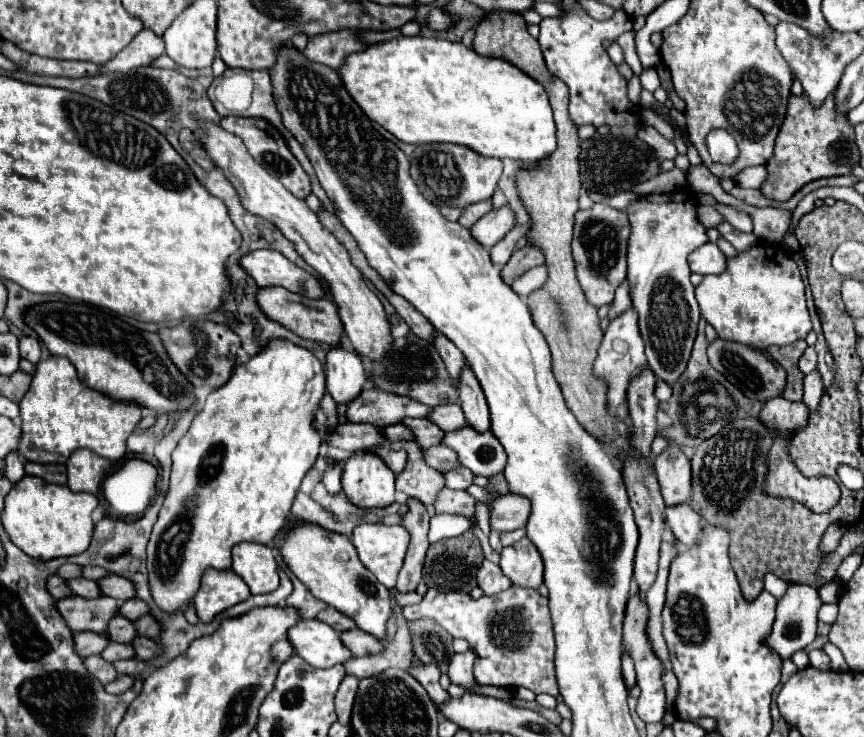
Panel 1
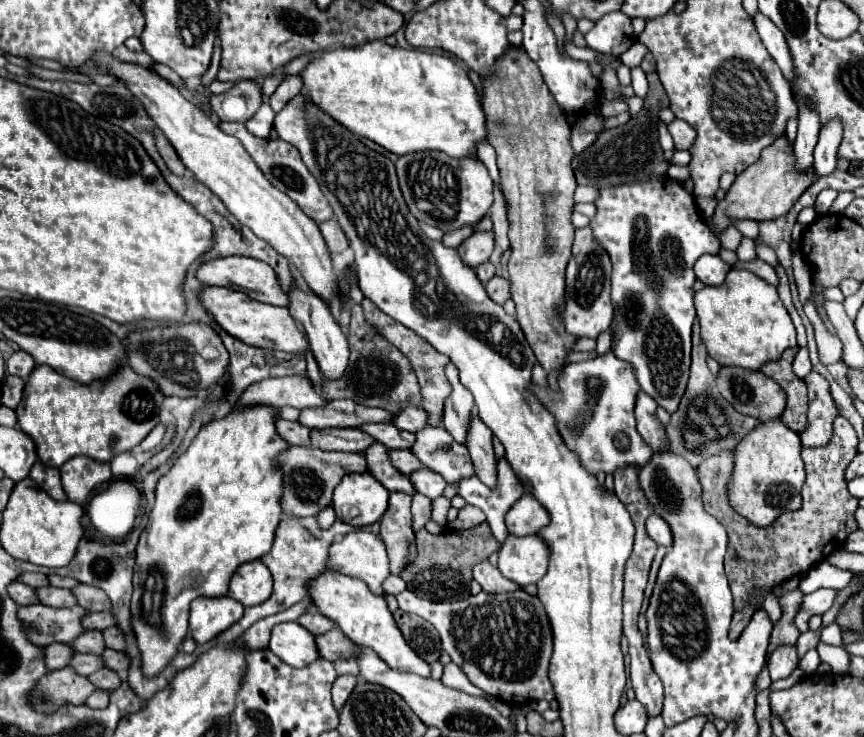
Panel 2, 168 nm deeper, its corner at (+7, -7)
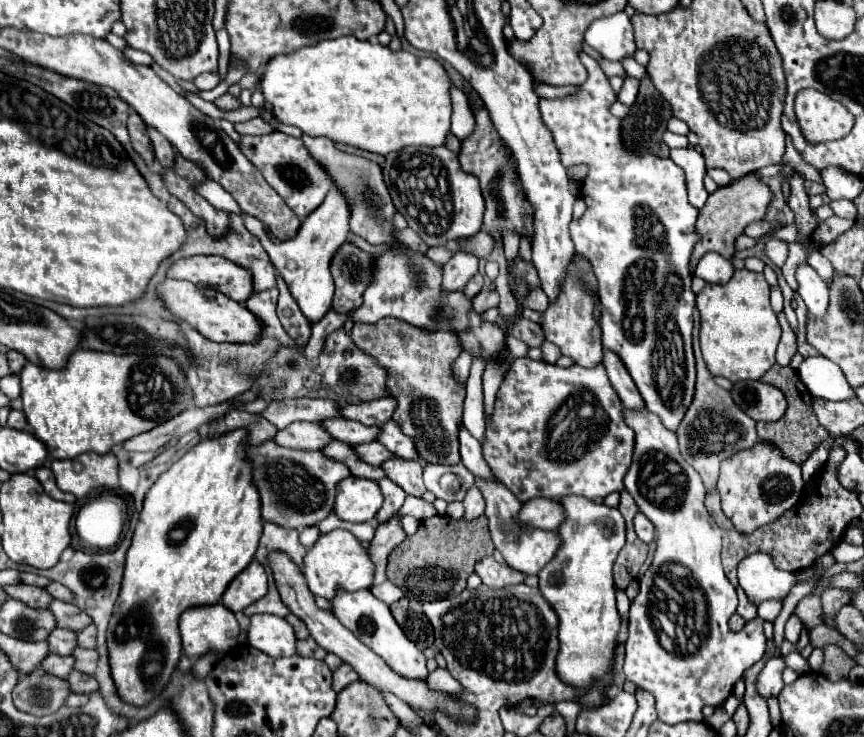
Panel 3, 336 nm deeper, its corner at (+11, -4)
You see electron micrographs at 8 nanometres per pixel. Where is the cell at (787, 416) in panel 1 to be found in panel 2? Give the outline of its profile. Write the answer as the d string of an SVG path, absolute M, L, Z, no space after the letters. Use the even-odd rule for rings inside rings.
M780 419L758 425L734 451L734 471L728 481L730 507L756 527L768 527L784 511L800 509L800 491L806 479L800 451L800 437Z

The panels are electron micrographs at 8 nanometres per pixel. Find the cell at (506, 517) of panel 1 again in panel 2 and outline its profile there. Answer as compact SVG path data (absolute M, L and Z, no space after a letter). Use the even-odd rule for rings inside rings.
M522 495L506 513L506 527L514 535L534 535L548 523L548 511L532 495Z

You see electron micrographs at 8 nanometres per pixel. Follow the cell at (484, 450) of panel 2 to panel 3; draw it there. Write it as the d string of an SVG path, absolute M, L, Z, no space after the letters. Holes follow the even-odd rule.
M476 476L476 486L486 500L486 516L490 522L490 534L492 534L496 550L504 556L504 560L510 568L514 568L522 574L538 574L554 558L554 554L560 546L558 534L518 524L516 514L520 510L520 500L500 480L484 480L484 478Z

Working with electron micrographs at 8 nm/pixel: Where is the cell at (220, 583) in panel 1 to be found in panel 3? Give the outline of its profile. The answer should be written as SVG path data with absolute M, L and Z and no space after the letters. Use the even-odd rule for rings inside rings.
M224 604L194 606L180 616L182 648L186 656L204 656L206 652L228 652L238 642L238 620Z

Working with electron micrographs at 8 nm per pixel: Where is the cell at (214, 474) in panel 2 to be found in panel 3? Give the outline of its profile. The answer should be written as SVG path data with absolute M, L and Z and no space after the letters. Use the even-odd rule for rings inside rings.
M238 428L238 430L232 430L232 432L226 432L222 434L220 438L208 438L208 440L200 440L192 450L188 450L178 462L174 462L164 474L158 476L158 480L152 484L152 488L148 490L146 498L144 498L144 508L140 512L140 522L134 530L134 536L132 536L132 544L126 552L126 566L124 566L124 580L122 580L122 590L120 590L120 596L118 596L118 608L114 608L114 614L112 614L112 620L110 620L110 626L108 626L108 632L106 632L106 640L108 640L108 652L110 652L110 668L112 668L112 676L114 676L114 682L116 682L116 688L120 692L120 696L130 702L130 704L136 704L136 706L144 706L148 704L164 686L166 682L170 680L170 674L172 670L176 668L178 664L178 658L182 656L182 644L180 644L180 628L178 628L178 618L180 614L186 610L186 608L192 608L192 606L210 606L210 604L216 604L226 586L230 584L230 580L240 574L254 558L256 554L256 548L258 548L258 542L260 542L260 536L262 536L262 514L260 514L260 492L252 480L252 460L248 456L248 432L244 428ZM142 608L144 612L144 620L142 624L130 624L130 620L126 618L132 610L138 610Z

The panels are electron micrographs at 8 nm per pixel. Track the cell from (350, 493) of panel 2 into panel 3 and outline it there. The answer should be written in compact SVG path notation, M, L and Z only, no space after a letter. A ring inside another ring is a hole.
M348 476L336 486L334 514L346 522L368 522L382 506L382 492L376 482Z

